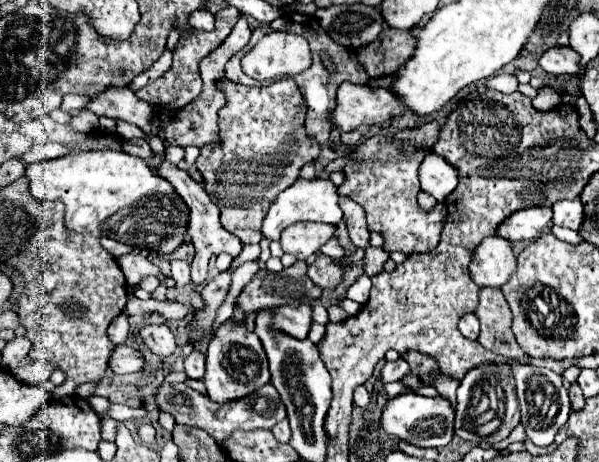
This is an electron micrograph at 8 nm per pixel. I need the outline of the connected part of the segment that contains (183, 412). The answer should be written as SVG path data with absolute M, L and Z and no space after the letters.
M162 382L156 390L156 404L158 404L160 412L172 414L176 424L204 428L216 442L224 442L232 434L232 430L236 430L236 428L240 428L240 430L252 430L252 428L272 430L274 424L282 422L286 418L286 408L280 402L280 394L276 392L276 388L272 384L266 384L258 392L254 392L252 396L240 398L236 402L216 404L208 396L202 396L200 392L186 386L184 382L182 384Z

